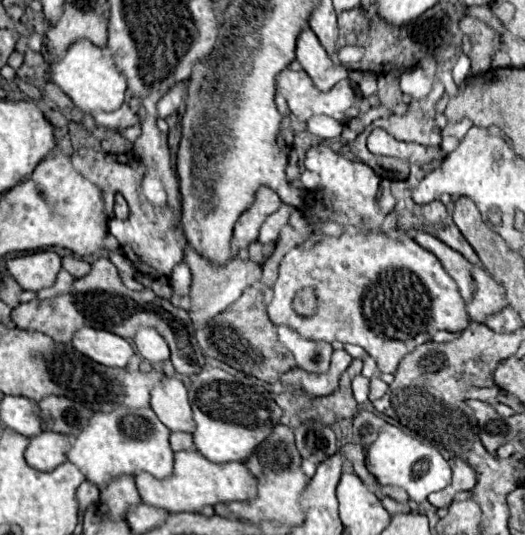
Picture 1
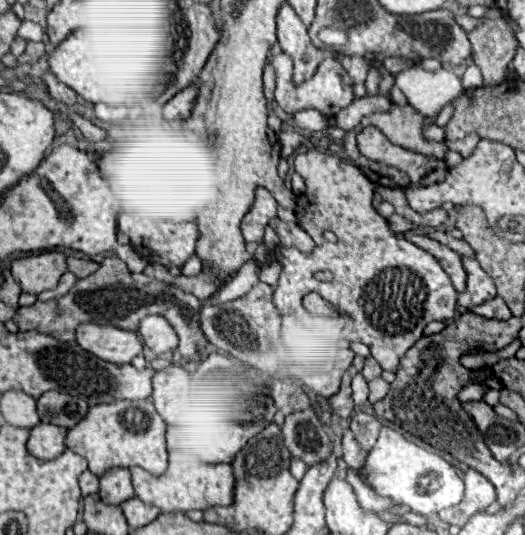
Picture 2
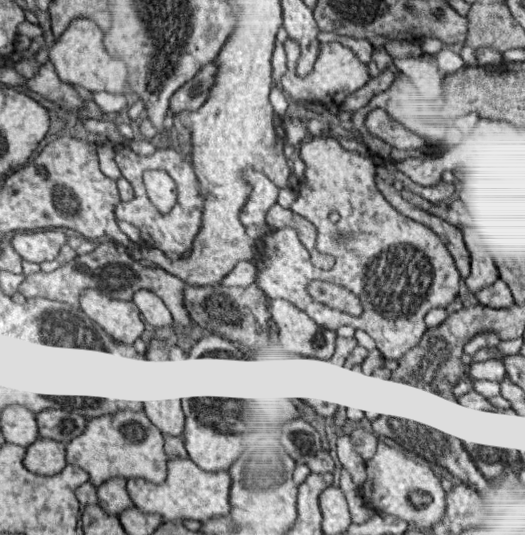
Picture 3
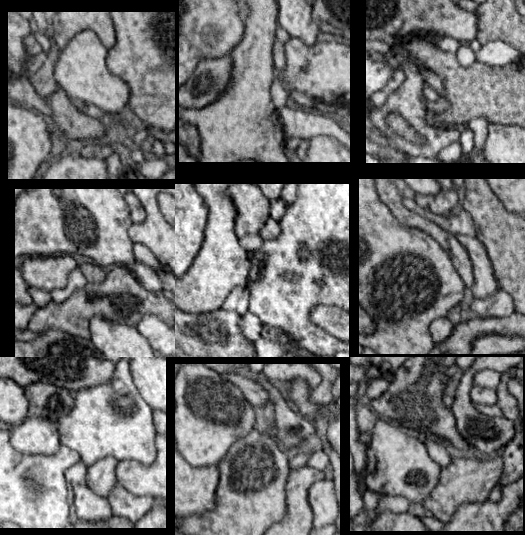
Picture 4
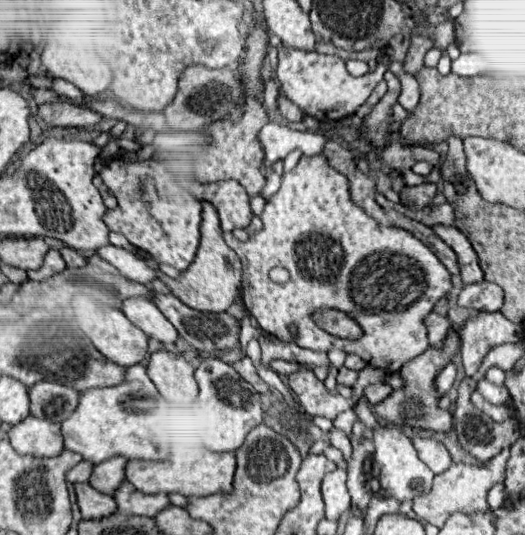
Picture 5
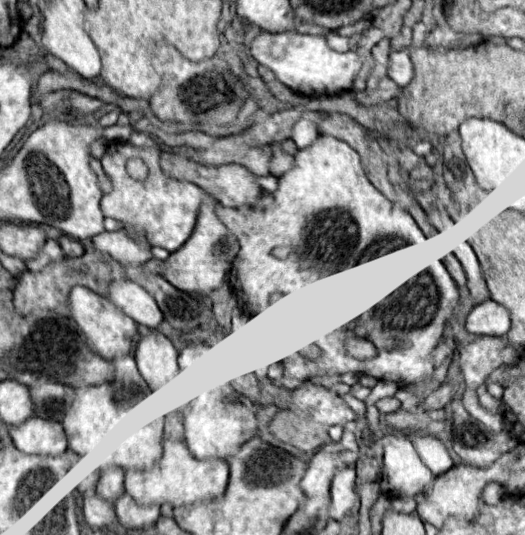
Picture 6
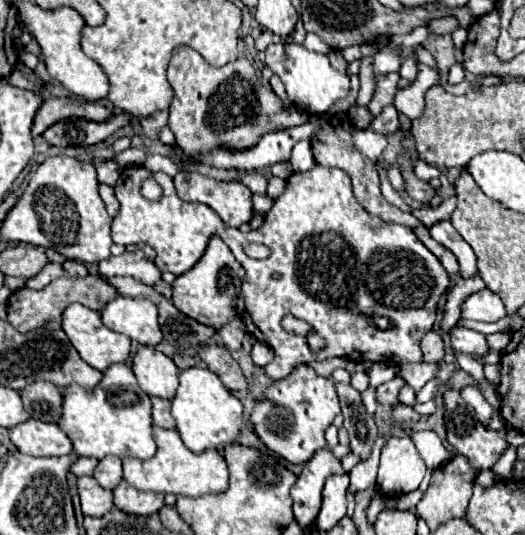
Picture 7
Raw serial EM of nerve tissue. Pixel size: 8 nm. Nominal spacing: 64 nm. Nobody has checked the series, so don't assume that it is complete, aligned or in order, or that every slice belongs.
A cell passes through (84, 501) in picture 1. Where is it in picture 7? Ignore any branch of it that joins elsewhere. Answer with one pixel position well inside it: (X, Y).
(86, 467)

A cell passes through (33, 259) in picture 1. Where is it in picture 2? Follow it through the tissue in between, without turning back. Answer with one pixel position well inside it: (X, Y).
(38, 273)

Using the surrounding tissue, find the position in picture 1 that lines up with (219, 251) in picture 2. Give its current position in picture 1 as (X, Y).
(209, 258)

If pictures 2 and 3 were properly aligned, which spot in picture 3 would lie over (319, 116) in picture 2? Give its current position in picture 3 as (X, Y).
(326, 100)

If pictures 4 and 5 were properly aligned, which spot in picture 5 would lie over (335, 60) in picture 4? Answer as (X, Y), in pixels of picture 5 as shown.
(331, 73)

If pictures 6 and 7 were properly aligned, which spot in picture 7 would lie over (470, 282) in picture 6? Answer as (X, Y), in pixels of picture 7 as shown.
(466, 274)

